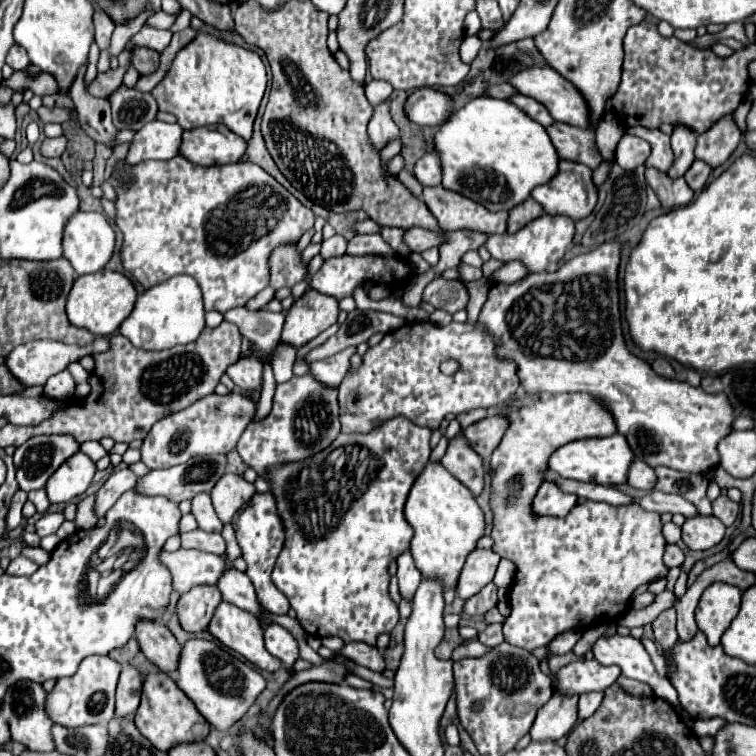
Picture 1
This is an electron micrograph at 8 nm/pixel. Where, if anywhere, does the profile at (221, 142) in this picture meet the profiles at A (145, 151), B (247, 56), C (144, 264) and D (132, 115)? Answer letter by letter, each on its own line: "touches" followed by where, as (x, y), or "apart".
A: touches (180, 143)
B: touches (219, 124)
C: touches (204, 165)
D: apart

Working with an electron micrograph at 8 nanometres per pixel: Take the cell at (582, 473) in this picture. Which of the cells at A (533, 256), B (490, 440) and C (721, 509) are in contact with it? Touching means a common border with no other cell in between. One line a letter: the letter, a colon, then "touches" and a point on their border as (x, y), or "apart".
A: apart
B: apart
C: apart

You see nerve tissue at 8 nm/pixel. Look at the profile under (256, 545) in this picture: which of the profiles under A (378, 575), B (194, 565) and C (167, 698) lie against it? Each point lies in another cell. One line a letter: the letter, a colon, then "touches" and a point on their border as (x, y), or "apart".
A: touches (280, 551)
B: apart
C: apart

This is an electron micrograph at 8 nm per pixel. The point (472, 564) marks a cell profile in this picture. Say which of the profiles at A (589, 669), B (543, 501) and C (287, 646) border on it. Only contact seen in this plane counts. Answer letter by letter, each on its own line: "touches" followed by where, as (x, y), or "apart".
A: apart
B: apart
C: apart

